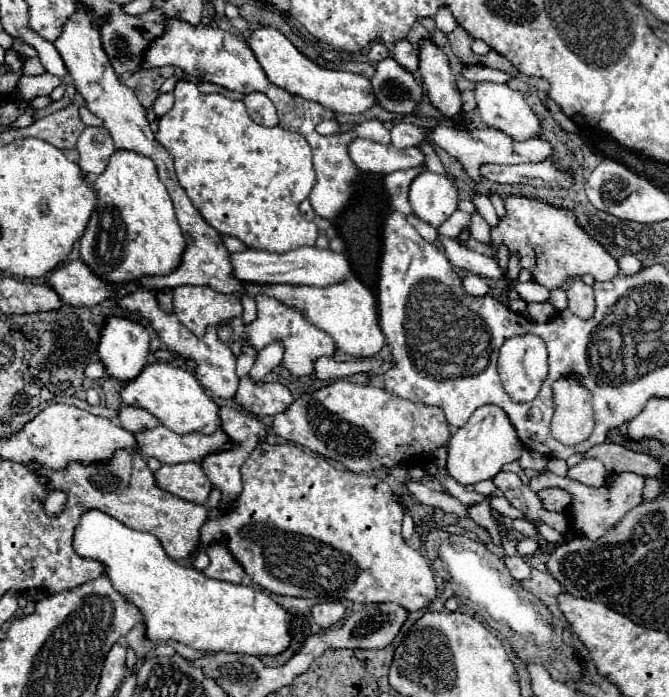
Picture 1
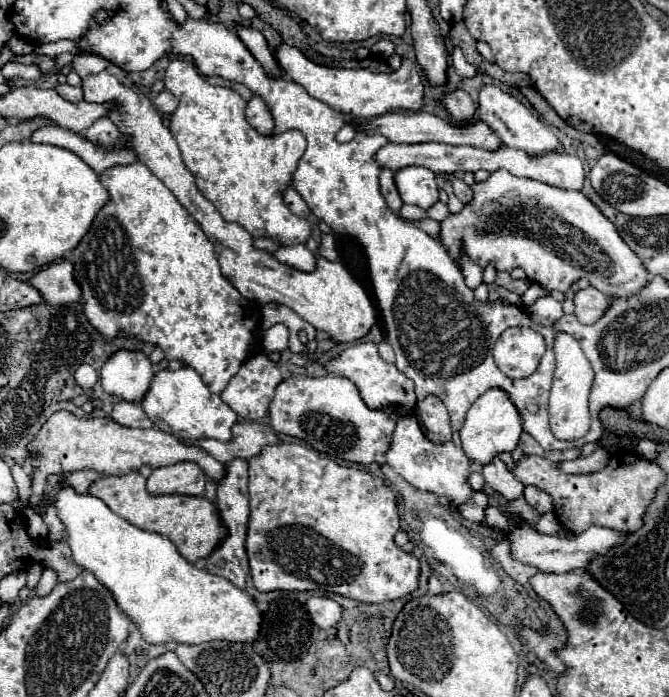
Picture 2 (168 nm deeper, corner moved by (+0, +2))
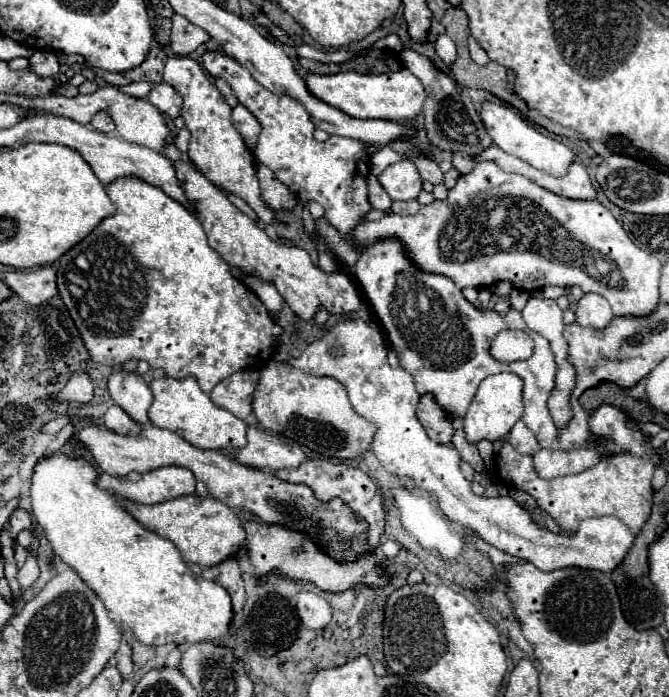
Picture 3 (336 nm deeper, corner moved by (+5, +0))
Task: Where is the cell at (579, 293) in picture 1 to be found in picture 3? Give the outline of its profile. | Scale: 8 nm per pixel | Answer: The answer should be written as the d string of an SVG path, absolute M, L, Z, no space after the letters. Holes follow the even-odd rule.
M584 294L576 304L576 322L580 326L606 328L612 318L612 308L600 294Z

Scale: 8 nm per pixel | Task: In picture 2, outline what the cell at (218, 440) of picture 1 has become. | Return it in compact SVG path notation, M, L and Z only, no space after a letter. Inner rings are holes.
M239 422L233 426L233 440L231 442L219 442L219 440L211 440L211 438L203 438L197 442L185 442L185 444L195 444L201 446L205 452L213 454L219 462L229 464L235 458L253 458L259 456L263 446L269 444L279 444L279 438L275 434L273 428L259 424L259 422Z

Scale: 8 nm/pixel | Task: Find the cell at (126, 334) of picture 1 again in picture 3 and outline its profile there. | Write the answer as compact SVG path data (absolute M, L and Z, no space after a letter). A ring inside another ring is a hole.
M114 372L108 378L108 392L114 402L132 416L138 424L148 422L148 408L152 404L150 386L136 372Z

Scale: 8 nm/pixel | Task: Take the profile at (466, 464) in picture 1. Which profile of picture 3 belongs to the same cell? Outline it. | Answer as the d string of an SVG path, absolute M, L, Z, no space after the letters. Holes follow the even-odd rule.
M494 374L482 380L466 416L464 416L464 434L470 444L478 444L480 440L490 440L490 442L500 442L504 440L510 430L514 428L516 420L522 416L522 380L516 374Z

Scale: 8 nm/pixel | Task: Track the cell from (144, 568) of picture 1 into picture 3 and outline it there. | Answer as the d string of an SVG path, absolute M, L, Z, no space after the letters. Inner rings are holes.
M54 454L36 464L32 476L32 516L44 528L48 542L56 556L60 556L70 568L74 568L80 578L98 594L108 612L126 624L134 636L148 646L164 646L164 644L196 644L206 640L220 640L228 636L230 622L234 618L234 610L230 604L230 594L224 586L204 580L196 576L180 558L178 548L160 538L154 532L144 530L124 508L118 496L100 490L94 484L98 476L92 462L84 458L68 458L62 454Z

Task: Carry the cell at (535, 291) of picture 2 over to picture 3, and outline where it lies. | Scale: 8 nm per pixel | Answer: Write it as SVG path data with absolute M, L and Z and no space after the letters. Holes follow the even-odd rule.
M546 286L546 288L542 288L542 292L540 290L530 292L530 296L542 296L542 298L558 298L562 294L566 294L566 290L560 286Z

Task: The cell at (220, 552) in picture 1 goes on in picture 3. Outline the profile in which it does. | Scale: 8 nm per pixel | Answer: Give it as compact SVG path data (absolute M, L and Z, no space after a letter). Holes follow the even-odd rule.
M230 556L230 558L222 560L220 564L202 570L202 578L214 580L220 586L224 586L232 596L234 612L242 610L246 594L244 594L244 582L242 582L242 576L240 576L240 566L238 566L238 558L236 556Z

